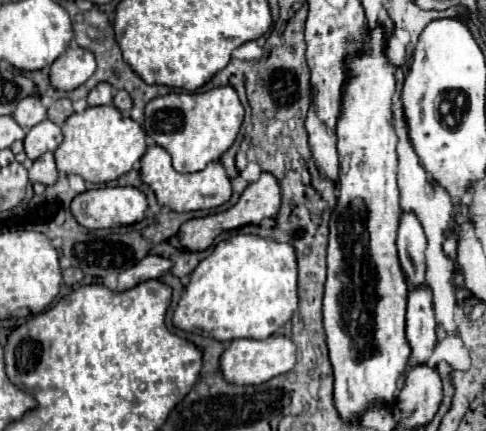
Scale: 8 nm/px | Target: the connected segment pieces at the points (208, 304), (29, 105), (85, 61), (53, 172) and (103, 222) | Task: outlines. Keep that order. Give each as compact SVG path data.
M254 234L220 240L194 268L174 310L174 326L184 332L210 336L218 342L236 338L268 338L292 318L298 308L298 264L292 244Z
M28 96L26 100L18 102L18 108L14 110L12 116L24 130L30 130L38 122L46 120L46 108L38 96Z
M68 48L50 66L50 84L56 90L74 90L82 86L96 70L94 54L86 48Z
M46 152L38 160L34 160L34 166L28 170L28 176L32 182L40 182L44 186L50 186L58 180L58 170L54 164L54 154Z
M106 186L82 192L78 198L72 200L70 210L78 224L82 224L84 228L96 230L96 228L114 228L114 226L128 226L128 224L140 222L144 218L144 212L148 210L148 202L138 188Z

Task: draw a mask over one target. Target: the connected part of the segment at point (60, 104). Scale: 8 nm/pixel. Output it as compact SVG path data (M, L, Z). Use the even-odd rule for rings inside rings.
M60 98L60 100L52 102L52 106L48 108L48 118L58 126L62 126L70 114L74 114L74 110L72 110L72 102L68 98Z

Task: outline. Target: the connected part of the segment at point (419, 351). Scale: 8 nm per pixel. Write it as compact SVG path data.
M428 286L412 288L408 294L406 340L410 340L412 348L408 366L426 364L436 344L434 306L432 306L432 292L428 290Z

